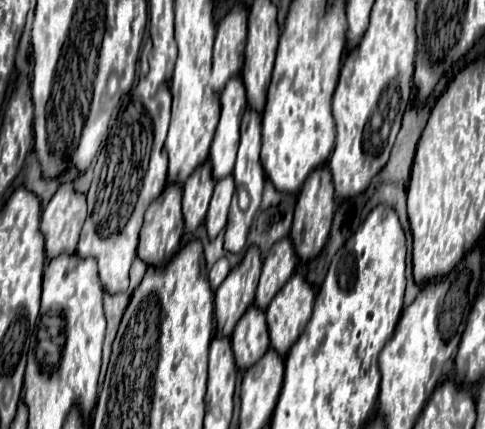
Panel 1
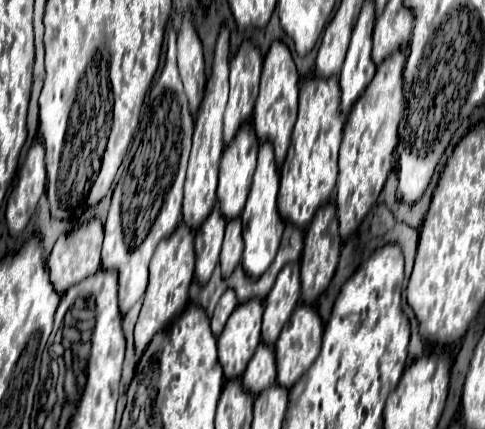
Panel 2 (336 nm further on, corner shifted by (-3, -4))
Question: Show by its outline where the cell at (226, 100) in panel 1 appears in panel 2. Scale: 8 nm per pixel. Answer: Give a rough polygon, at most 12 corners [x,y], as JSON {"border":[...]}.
{"border":[[247,124],[225,148],[219,208],[239,218],[253,182],[259,142]]}

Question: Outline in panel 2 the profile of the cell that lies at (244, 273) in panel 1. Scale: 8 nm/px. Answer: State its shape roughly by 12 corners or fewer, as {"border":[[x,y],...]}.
{"border":[[263,304],[235,308],[217,340],[227,380],[239,380],[261,342]]}

